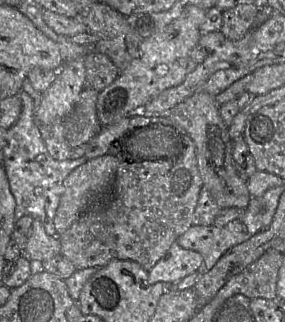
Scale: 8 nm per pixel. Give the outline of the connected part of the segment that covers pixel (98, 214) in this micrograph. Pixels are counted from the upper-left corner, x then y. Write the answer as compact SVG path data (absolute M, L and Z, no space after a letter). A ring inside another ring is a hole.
M135 114L129 117L129 130L120 141L114 141L107 154L120 159L113 182L101 191L88 208L62 234L58 235L61 243L61 255L70 260L77 270L88 267L103 267L113 259L132 260L147 271L165 255L170 246L192 224L193 214L198 202L203 182L198 170L196 148L189 135L169 117L145 116ZM151 127L154 157L128 159L124 155L123 143L136 128Z

